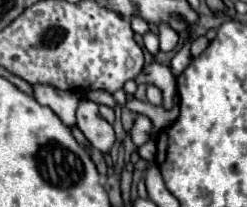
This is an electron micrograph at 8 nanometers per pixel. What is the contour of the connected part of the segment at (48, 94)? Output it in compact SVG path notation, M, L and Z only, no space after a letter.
M34 85L34 97L40 105L50 107L66 127L76 125L76 107L80 97L74 91L60 91L50 85Z

